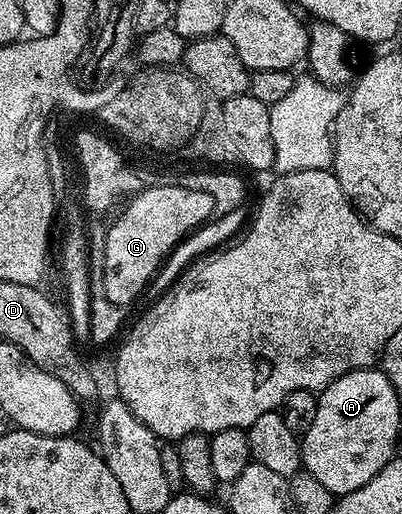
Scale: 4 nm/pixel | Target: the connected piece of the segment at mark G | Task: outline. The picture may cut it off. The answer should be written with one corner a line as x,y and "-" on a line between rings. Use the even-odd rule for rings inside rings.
169,183
156,185
153,189
141,188
123,209
124,214
107,226
104,235
102,287
106,287
106,299
110,299
110,303
128,307
143,291
144,284
157,276
172,250
213,216
214,200
203,191
187,190

